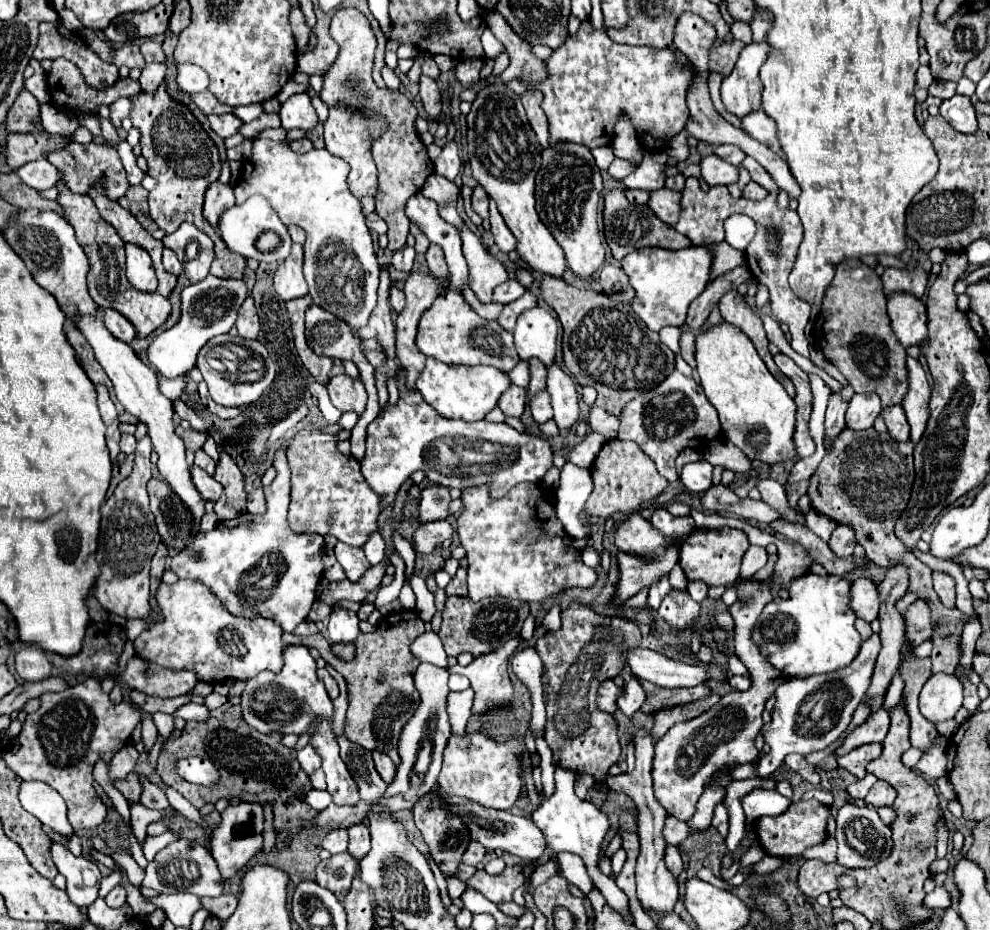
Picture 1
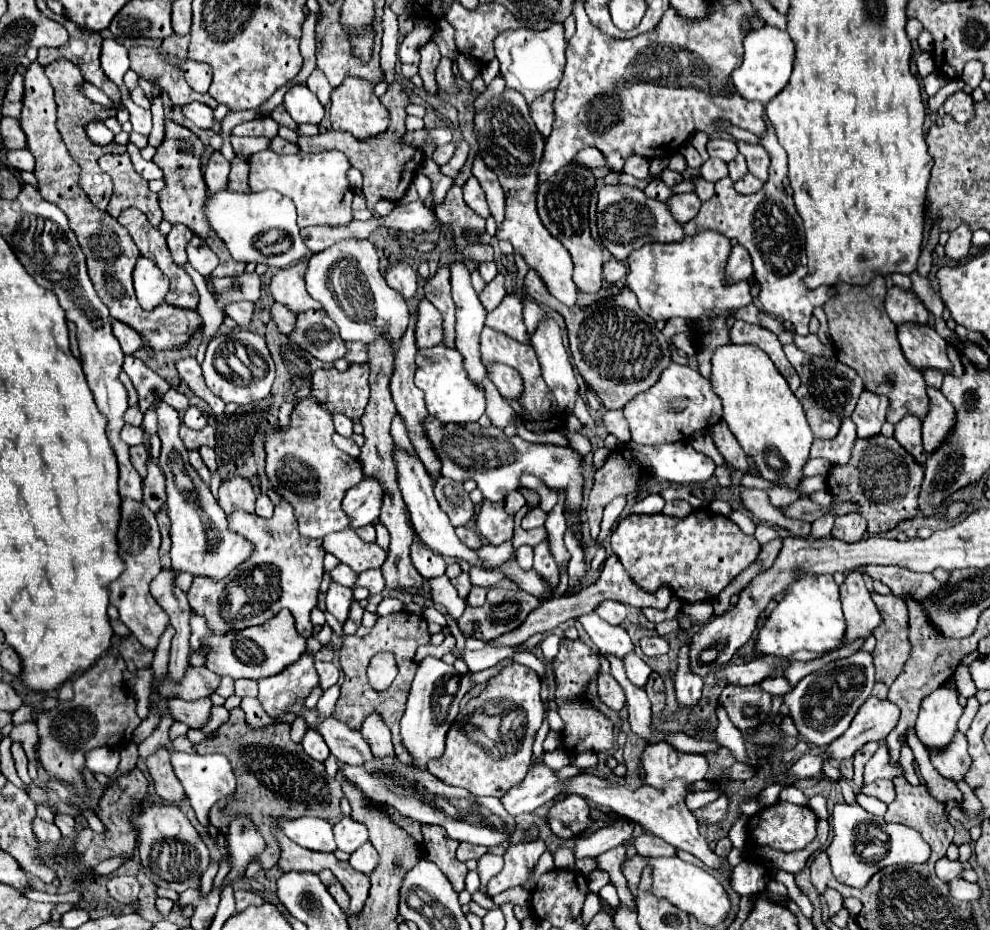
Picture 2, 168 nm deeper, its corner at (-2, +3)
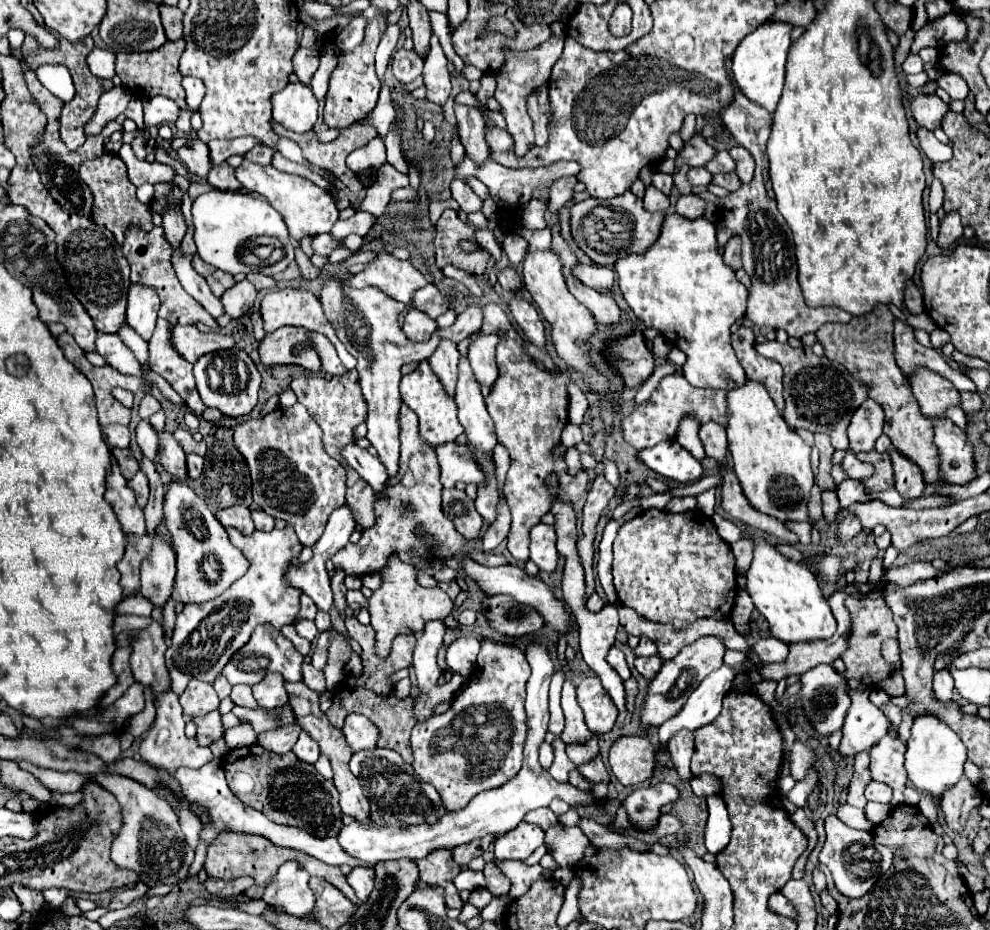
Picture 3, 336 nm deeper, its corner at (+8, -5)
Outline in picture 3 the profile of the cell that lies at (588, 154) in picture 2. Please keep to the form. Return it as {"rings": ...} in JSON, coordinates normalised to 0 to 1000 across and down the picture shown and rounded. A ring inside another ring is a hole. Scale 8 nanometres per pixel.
{"rings":[[[469,171],[469,175],[463,180],[463,190],[471,190],[471,188],[479,188],[483,190],[497,208],[497,214],[501,216],[503,223],[523,223],[525,218],[533,218],[537,214],[537,208],[539,203],[554,203],[562,192],[566,190],[572,190],[572,188],[584,188],[586,186],[586,175],[582,173],[562,173],[558,177],[552,177],[552,180],[529,180],[529,182],[515,182],[515,180],[509,180],[505,175],[499,175],[499,173],[491,173],[489,177],[481,177],[479,173],[473,173]]]}

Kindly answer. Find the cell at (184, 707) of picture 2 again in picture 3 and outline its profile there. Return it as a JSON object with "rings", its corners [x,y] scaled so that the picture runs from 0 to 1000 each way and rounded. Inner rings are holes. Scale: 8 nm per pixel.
{"rings":[[[212,765],[208,769],[200,769],[200,771],[194,771],[194,775],[198,777],[200,786],[198,786],[198,797],[208,803],[214,799],[214,795],[220,795],[226,790],[226,784],[224,784],[224,777],[222,777],[222,767],[220,765]]]}

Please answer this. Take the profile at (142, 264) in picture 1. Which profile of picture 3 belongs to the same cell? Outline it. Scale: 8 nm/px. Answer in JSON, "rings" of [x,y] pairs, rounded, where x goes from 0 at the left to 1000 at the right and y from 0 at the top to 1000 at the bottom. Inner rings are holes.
{"rings":[[[137,304],[131,306],[127,345],[145,367],[152,367],[156,358],[160,328],[162,328],[160,315],[154,309],[137,306]]]}

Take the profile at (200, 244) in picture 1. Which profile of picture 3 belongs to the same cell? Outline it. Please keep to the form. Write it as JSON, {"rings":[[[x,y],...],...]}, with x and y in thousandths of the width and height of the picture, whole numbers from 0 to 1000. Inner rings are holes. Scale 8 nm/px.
{"rings":[[[196,274],[196,276],[194,276],[194,287],[196,287],[196,291],[202,294],[204,298],[210,298],[210,296],[214,296],[214,294],[218,291],[218,287],[216,287],[216,285],[210,285],[208,281],[204,281],[202,274]]]}

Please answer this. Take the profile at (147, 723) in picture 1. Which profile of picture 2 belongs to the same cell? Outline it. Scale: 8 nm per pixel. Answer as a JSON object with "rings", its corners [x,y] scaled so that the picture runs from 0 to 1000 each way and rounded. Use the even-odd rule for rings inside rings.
{"rings":[[[160,805],[158,812],[152,812],[147,816],[147,823],[149,823],[149,829],[156,840],[156,848],[158,848],[160,857],[164,857],[168,861],[178,861],[178,863],[186,859],[186,848],[174,829],[170,808]]]}

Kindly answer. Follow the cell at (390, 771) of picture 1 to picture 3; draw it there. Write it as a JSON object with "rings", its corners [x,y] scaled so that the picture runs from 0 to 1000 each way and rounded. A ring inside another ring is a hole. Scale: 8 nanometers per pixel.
{"rings":[[[352,769],[349,771],[349,777],[345,782],[345,788],[347,788],[349,799],[356,803],[358,810],[368,808],[368,805],[380,805],[382,803],[384,786],[368,769]]]}

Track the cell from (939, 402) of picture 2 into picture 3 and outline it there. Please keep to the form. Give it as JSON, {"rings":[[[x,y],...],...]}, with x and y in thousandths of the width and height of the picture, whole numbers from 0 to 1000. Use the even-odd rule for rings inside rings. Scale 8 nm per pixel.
{"rings":[[[943,448],[943,478],[947,483],[947,509],[956,519],[974,522],[984,515],[982,478],[976,472],[974,461],[962,455],[958,448]]]}

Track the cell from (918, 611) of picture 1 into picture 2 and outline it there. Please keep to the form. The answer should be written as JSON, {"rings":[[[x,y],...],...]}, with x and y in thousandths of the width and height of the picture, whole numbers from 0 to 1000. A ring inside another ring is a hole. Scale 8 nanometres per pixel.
{"rings":[[[879,638],[883,651],[887,653],[889,661],[891,661],[891,670],[887,672],[887,676],[883,676],[883,685],[885,685],[885,698],[881,702],[883,706],[883,717],[885,717],[885,732],[893,734],[895,739],[899,739],[903,734],[903,730],[907,728],[907,724],[911,722],[915,709],[919,706],[919,689],[917,689],[917,655],[915,648],[909,642],[903,640],[889,640],[889,638]]]}

